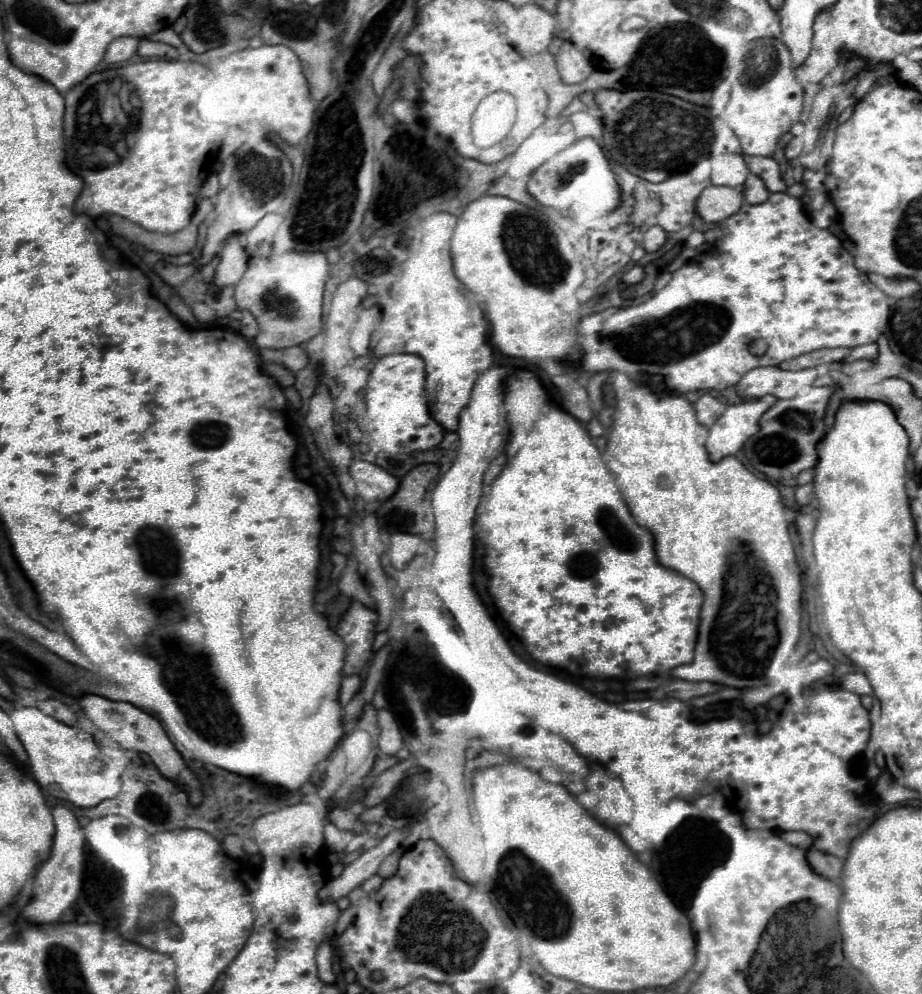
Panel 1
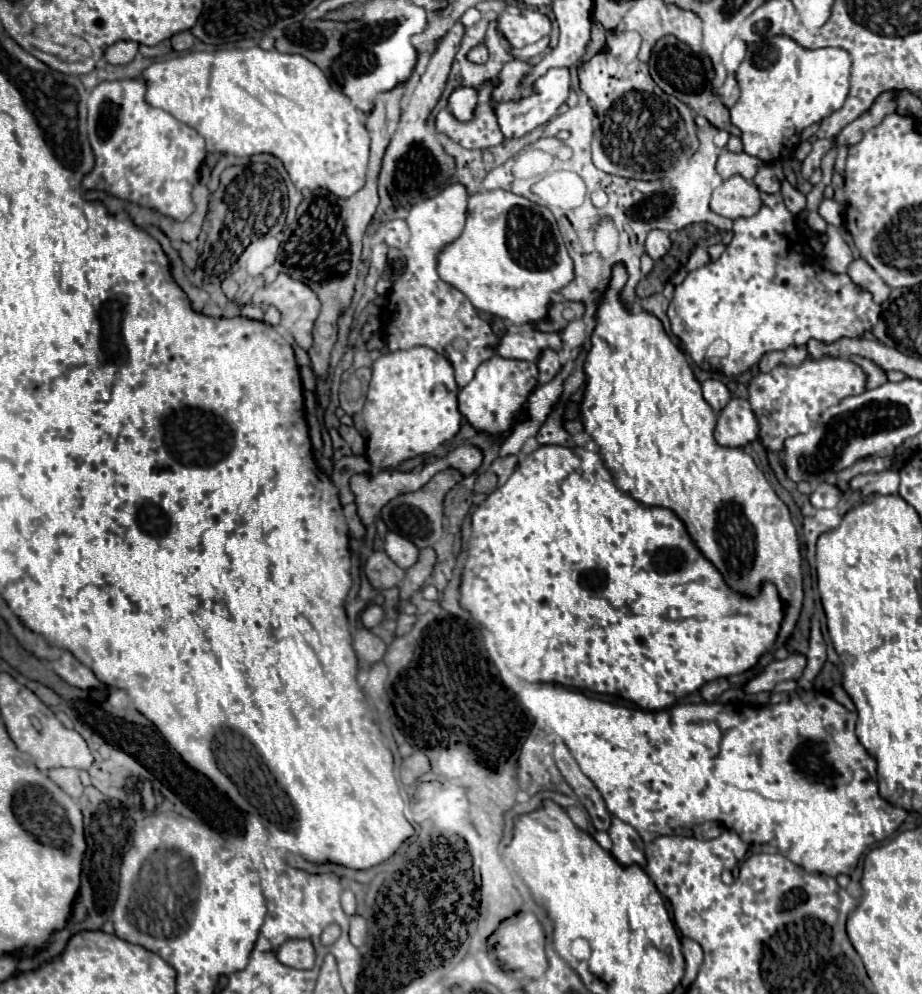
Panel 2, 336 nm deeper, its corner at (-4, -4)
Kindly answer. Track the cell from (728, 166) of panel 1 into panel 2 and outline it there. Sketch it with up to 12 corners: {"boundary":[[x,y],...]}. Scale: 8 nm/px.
{"boundary":[[724,150],[716,172],[752,180],[762,162],[746,152]]}

